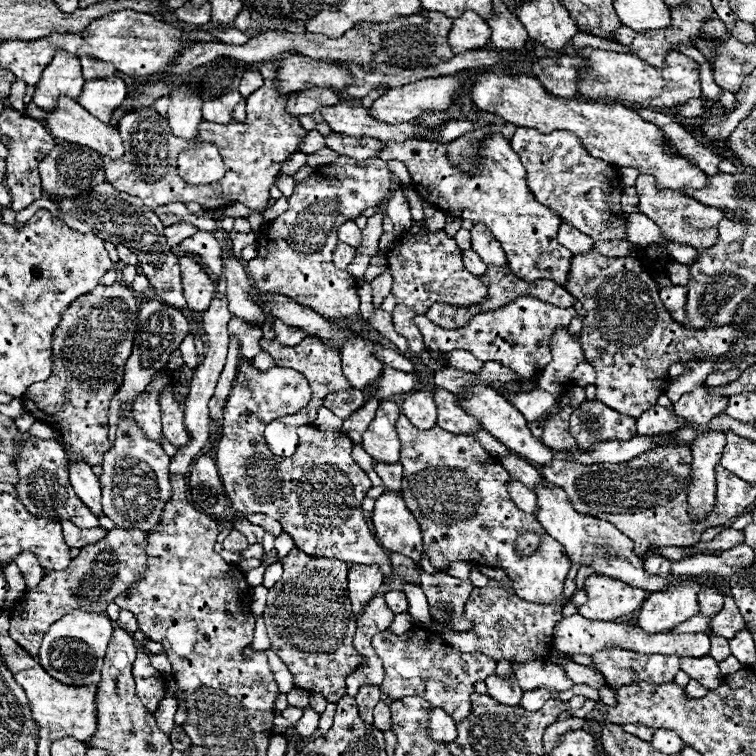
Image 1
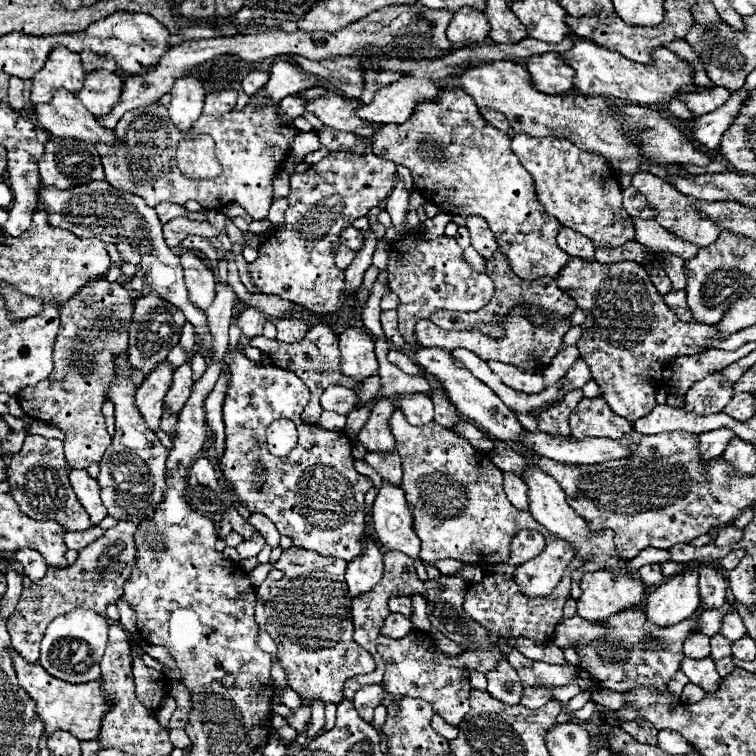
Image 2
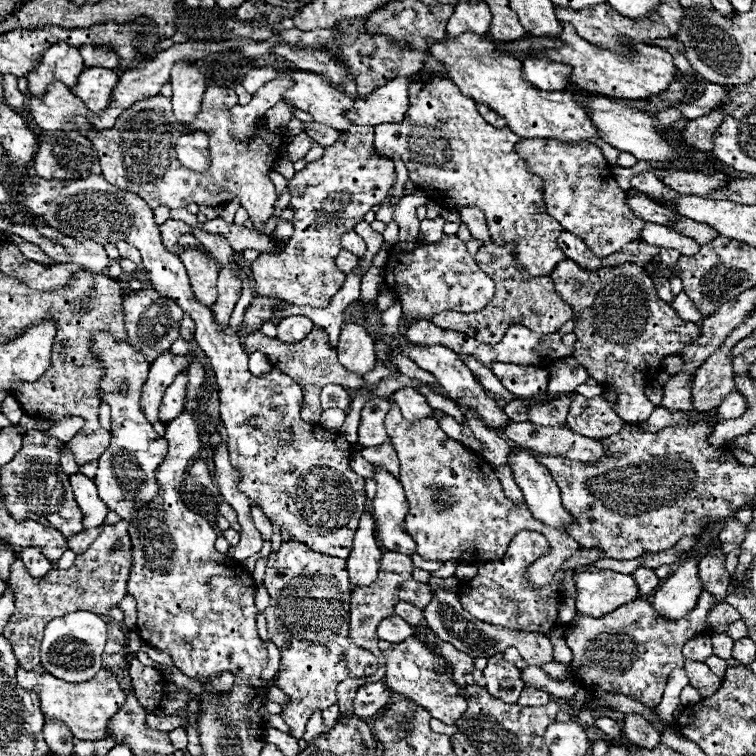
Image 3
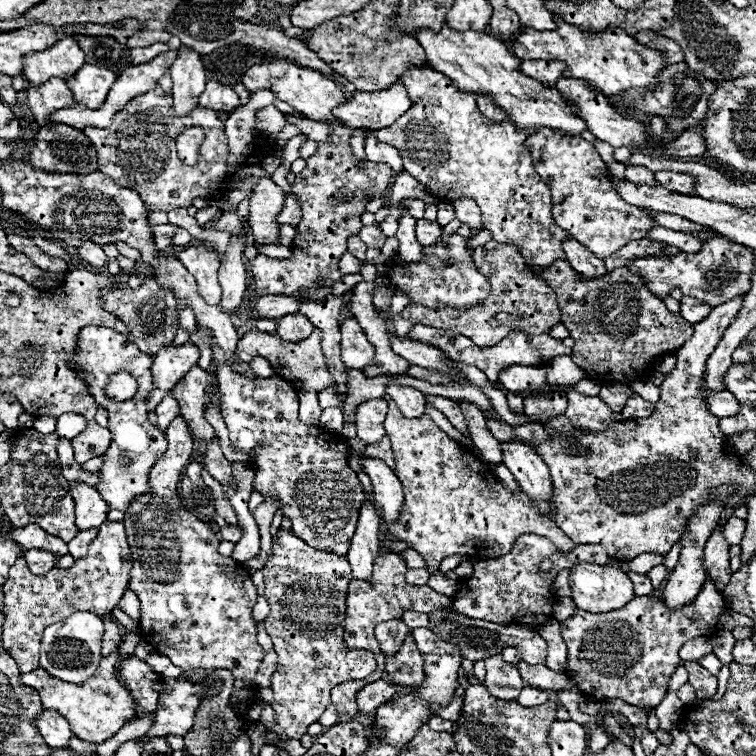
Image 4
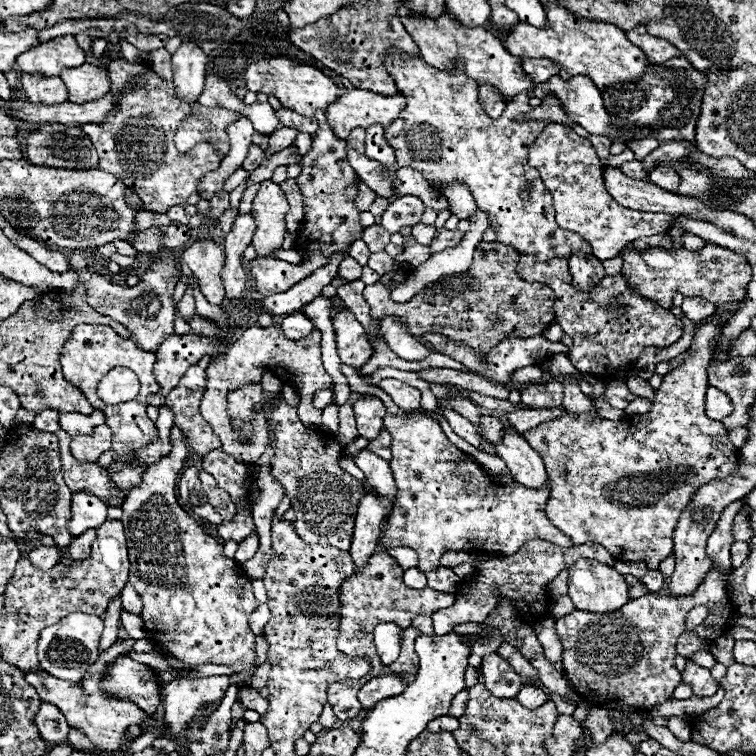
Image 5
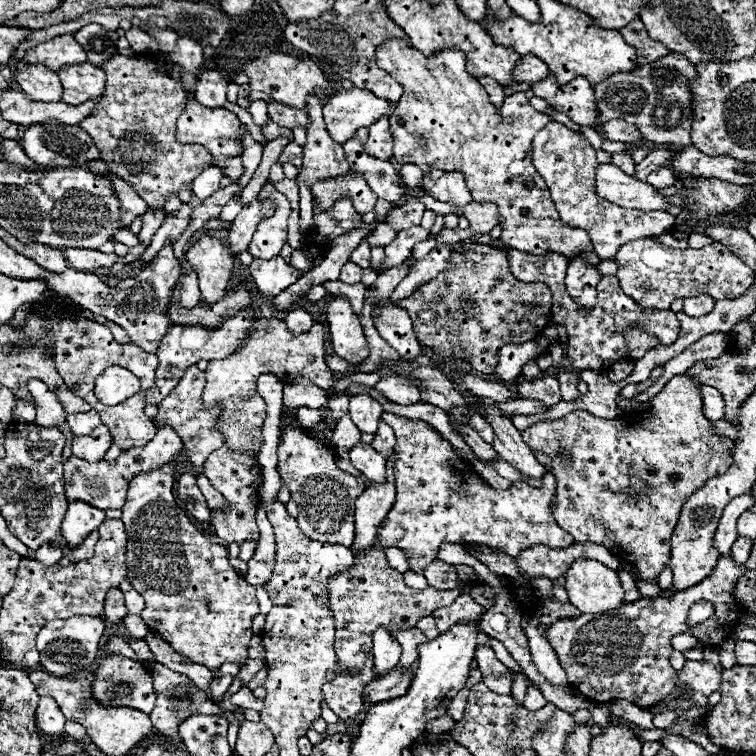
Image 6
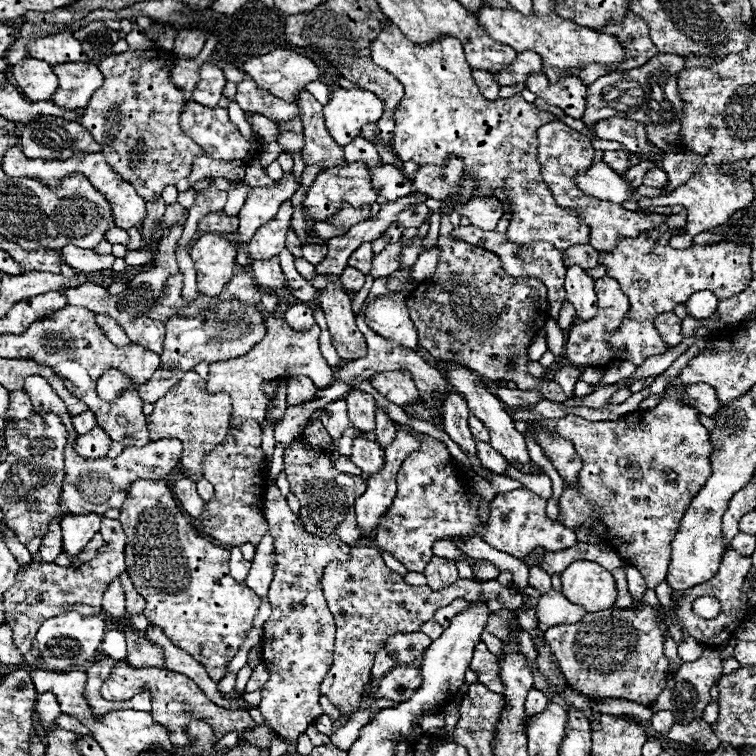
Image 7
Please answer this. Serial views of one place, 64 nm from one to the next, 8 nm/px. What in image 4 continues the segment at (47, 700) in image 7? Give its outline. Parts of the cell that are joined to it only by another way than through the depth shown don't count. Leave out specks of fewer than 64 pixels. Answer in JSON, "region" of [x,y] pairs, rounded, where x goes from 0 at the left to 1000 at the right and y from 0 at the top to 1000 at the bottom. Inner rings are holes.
{"region":[[[56,939],[56,944],[48,952],[50,966],[56,971],[56,976],[61,979],[61,984],[69,992],[90,992],[90,979],[95,974],[93,960],[87,955],[87,950],[71,939]]]}

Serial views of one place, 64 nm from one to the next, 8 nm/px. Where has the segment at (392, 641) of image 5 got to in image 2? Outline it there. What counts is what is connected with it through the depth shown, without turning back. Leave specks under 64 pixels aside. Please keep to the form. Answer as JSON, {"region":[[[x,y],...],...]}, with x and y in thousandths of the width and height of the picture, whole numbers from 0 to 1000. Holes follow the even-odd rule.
{"region":[[[516,812],[516,815],[508,820],[508,828],[503,831],[503,839],[526,847],[526,844],[540,841],[545,833],[548,833],[548,831],[545,831],[545,823],[542,823],[542,820],[537,820],[537,817],[526,815],[526,812]]]}

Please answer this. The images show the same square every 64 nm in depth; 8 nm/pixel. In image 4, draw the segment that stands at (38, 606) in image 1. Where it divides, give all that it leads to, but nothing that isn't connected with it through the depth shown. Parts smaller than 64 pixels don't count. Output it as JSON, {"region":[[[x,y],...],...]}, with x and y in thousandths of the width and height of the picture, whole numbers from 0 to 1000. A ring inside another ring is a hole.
{"region":[[[140,688],[132,696],[130,709],[119,720],[114,738],[101,741],[93,751],[69,751],[61,762],[40,757],[32,738],[24,738],[13,751],[13,765],[5,772],[5,825],[3,854],[21,873],[26,889],[42,889],[52,882],[53,844],[61,828],[98,812],[101,807],[143,815],[169,778],[172,757],[172,725],[161,690]]]}

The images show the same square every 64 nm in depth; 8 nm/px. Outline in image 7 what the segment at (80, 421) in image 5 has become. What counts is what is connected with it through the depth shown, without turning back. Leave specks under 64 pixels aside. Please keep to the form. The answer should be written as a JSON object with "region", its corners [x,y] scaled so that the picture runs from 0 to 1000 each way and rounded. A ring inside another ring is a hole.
{"region":[[[114,542],[114,545],[103,548],[103,550],[98,550],[95,558],[98,558],[98,566],[101,566],[103,574],[114,574],[114,571],[119,571],[119,569],[127,563],[124,548],[122,548],[119,542]]]}

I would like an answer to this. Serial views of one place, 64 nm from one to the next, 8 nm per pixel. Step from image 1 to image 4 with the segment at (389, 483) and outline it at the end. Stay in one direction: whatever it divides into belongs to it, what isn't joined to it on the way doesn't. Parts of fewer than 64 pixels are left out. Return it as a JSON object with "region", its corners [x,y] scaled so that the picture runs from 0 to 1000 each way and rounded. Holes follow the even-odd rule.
{"region":[[[508,577],[503,585],[497,585],[497,587],[489,587],[489,590],[484,590],[484,595],[481,595],[481,601],[484,603],[489,603],[489,606],[503,606],[503,608],[508,608],[516,619],[521,619],[521,606],[519,606],[519,593],[516,593],[516,582]]]}

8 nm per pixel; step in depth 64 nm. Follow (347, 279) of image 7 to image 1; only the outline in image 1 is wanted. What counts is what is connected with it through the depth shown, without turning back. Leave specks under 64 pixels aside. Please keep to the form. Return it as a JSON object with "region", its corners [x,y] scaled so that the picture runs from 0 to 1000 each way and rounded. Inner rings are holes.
{"region":[[[447,323],[447,328],[442,331],[442,349],[450,357],[458,357],[458,352],[468,344],[468,328],[463,328],[460,323]]]}

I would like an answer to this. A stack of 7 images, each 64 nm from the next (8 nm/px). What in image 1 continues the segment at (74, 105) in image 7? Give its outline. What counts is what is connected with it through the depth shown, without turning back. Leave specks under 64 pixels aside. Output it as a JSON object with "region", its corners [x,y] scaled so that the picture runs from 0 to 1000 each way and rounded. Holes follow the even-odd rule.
{"region":[[[153,101],[116,106],[111,111],[108,124],[103,127],[103,138],[108,138],[130,159],[146,161],[151,143],[156,143],[164,135],[169,119],[172,119],[172,114]]]}

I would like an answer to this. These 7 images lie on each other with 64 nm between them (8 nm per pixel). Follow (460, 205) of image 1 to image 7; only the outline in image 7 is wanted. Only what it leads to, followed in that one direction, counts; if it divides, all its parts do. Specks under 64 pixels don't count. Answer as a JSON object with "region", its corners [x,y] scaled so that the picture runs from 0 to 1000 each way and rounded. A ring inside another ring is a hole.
{"region":[[[511,29],[505,42],[492,53],[492,79],[503,90],[511,90],[516,98],[521,98],[534,114],[534,130],[521,148],[521,161],[524,161],[521,201],[532,214],[548,212],[553,217],[587,217],[590,206],[595,204],[611,206],[619,228],[627,230],[632,238],[630,259],[656,259],[664,267],[667,278],[675,275],[680,280],[669,312],[685,323],[696,323],[712,315],[733,323],[741,333],[746,333],[759,323],[780,320],[780,299],[772,296],[759,278],[741,275],[728,249],[714,233],[714,217],[709,209],[709,198],[712,198],[709,175],[714,167],[735,159],[730,148],[714,146],[712,140],[696,135],[685,124],[675,130],[643,132],[632,122],[632,114],[624,106],[624,93],[614,77],[611,58],[601,48],[582,48],[569,58],[558,61],[542,56],[524,32]]]}

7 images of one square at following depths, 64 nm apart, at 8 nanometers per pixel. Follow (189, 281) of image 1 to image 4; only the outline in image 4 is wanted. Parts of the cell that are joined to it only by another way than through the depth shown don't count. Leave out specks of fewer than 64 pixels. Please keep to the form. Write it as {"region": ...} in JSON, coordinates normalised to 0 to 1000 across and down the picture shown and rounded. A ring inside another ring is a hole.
{"region":[[[262,323],[262,325],[251,325],[243,333],[238,333],[235,344],[259,368],[265,392],[280,405],[291,402],[294,381],[291,381],[288,365],[286,365],[288,354],[291,354],[291,344],[294,344],[291,336],[272,323]]]}

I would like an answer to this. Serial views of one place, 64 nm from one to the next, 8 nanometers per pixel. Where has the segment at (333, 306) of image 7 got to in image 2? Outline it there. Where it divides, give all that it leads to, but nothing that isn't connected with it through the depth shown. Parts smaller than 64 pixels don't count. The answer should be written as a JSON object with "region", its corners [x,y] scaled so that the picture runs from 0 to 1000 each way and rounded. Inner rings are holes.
{"region":[[[458,434],[447,444],[450,468],[452,468],[452,492],[458,497],[479,505],[500,489],[495,471],[495,447],[479,434]]]}

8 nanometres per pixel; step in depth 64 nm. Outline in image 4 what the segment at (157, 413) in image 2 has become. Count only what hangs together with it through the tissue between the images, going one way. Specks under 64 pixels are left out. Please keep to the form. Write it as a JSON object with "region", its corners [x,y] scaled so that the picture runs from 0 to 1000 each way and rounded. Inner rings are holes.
{"region":[[[251,450],[241,458],[220,455],[204,471],[201,497],[204,497],[206,516],[196,521],[196,529],[193,529],[196,542],[204,542],[217,529],[217,524],[241,503],[241,497],[262,479],[262,474],[265,474],[265,460]]]}

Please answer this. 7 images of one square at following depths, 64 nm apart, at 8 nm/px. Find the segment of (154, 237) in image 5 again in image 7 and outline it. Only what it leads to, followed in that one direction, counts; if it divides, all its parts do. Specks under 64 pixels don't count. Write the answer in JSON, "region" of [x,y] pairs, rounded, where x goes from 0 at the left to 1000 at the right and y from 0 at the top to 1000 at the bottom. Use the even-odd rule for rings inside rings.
{"region":[[[156,299],[143,302],[140,310],[138,310],[138,315],[140,315],[146,323],[167,323],[167,320],[169,320],[167,304],[161,304],[161,302],[156,302]]]}

